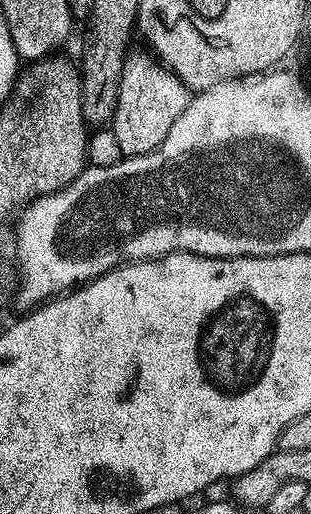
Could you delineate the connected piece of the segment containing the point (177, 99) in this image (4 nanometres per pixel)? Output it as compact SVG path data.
M148 50L126 55L123 73L119 81L117 108L111 120L111 129L119 137L122 156L146 155L151 153L167 137L171 125L183 109L187 109L191 92L174 71L170 71L156 54Z

